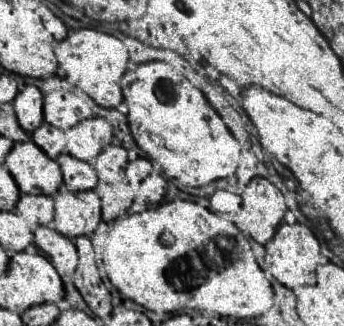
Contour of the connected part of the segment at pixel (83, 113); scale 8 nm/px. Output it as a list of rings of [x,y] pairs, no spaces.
[[[53,90],[45,96],[43,116],[47,124],[67,130],[79,124],[81,120],[93,116],[93,110],[85,96],[77,96],[77,94],[63,92],[63,90]]]

